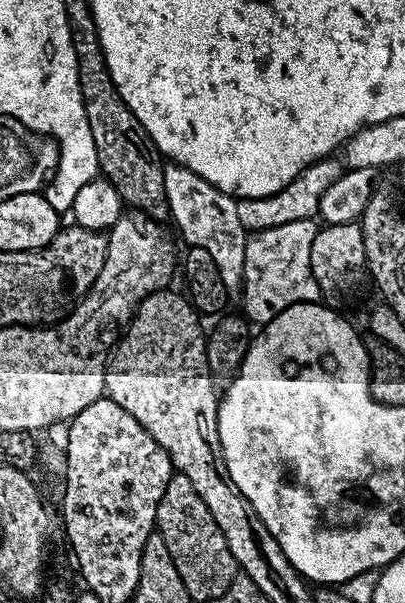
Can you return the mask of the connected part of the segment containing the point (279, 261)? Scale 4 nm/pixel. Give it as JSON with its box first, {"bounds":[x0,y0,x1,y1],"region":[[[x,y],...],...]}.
{"bounds":[240,218,320,323],"region":[[[314,218],[292,220],[292,224],[280,224],[247,237],[240,297],[246,309],[245,317],[251,323],[271,322],[276,315],[297,302],[319,301],[320,291],[312,276],[312,240],[316,240],[319,232],[319,227],[314,224]]]}

